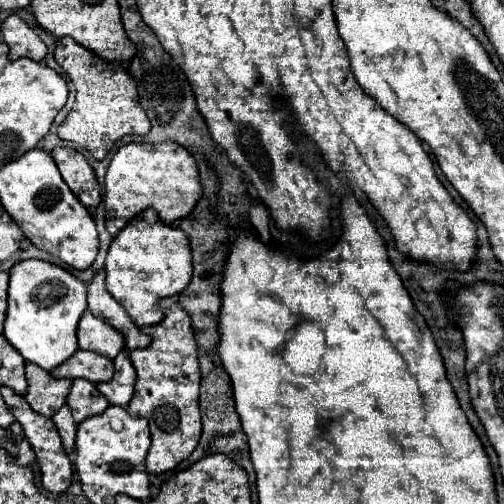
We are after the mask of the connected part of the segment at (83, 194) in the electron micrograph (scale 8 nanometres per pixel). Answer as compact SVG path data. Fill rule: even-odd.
M68 146L54 148L52 158L56 166L60 168L60 174L64 182L70 186L70 190L76 194L76 198L86 206L86 208L96 208L100 204L100 186L94 176L94 170L86 162L86 158Z

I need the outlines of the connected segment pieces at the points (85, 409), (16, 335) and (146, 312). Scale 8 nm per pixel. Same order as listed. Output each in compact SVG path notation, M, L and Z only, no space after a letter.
M82 378L72 382L66 404L70 406L76 422L82 422L84 418L94 416L94 414L102 414L110 406L106 396L102 396L90 380L82 380Z
M44 260L16 262L10 270L4 336L24 356L24 360L50 372L78 350L76 324L86 308L86 284L68 270Z
M148 208L148 210L140 212L138 216L134 216L126 224L126 228L122 228L120 234L116 234L116 238L108 250L104 270L106 270L106 290L116 298L116 302L120 302L124 306L124 310L130 314L132 322L140 328L158 324L162 320L162 312L158 310L158 300L180 294L186 288L186 284L190 282L192 260L190 260L188 238L178 228L170 228L170 226L162 224L158 220L158 214L152 208Z

